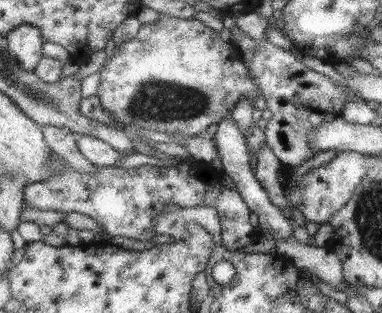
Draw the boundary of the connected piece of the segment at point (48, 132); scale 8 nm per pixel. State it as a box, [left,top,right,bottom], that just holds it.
[42,126,95,173]

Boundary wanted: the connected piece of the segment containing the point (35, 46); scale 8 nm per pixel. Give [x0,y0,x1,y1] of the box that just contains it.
[5,24,44,72]

